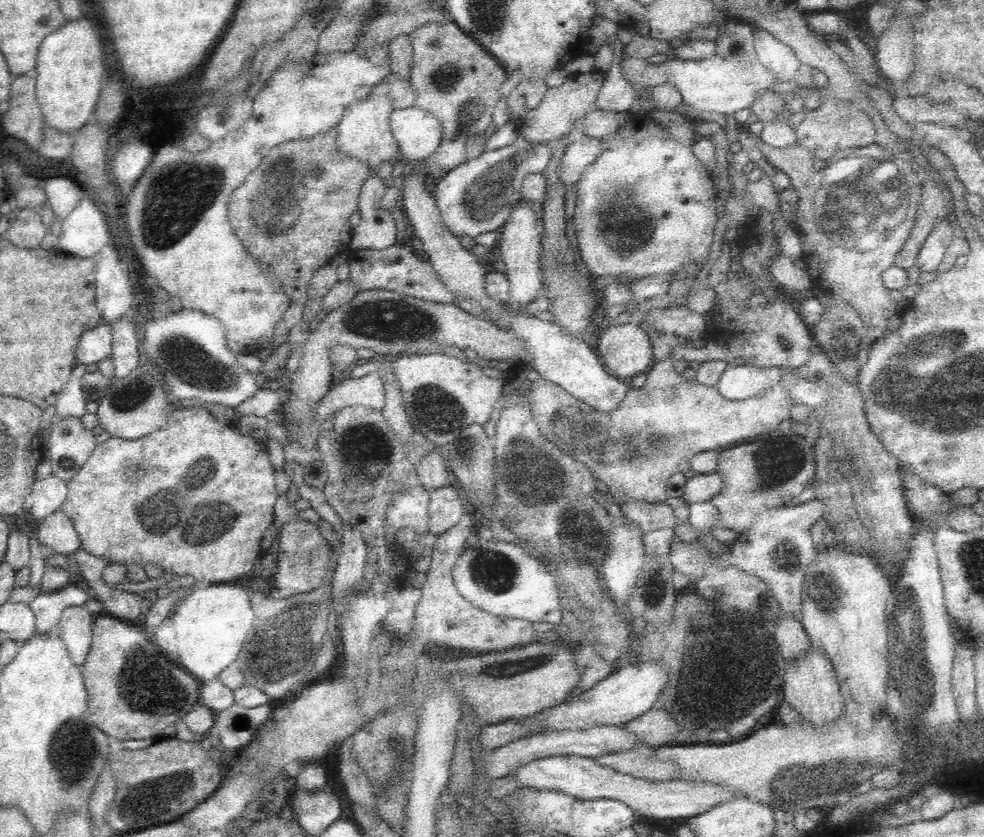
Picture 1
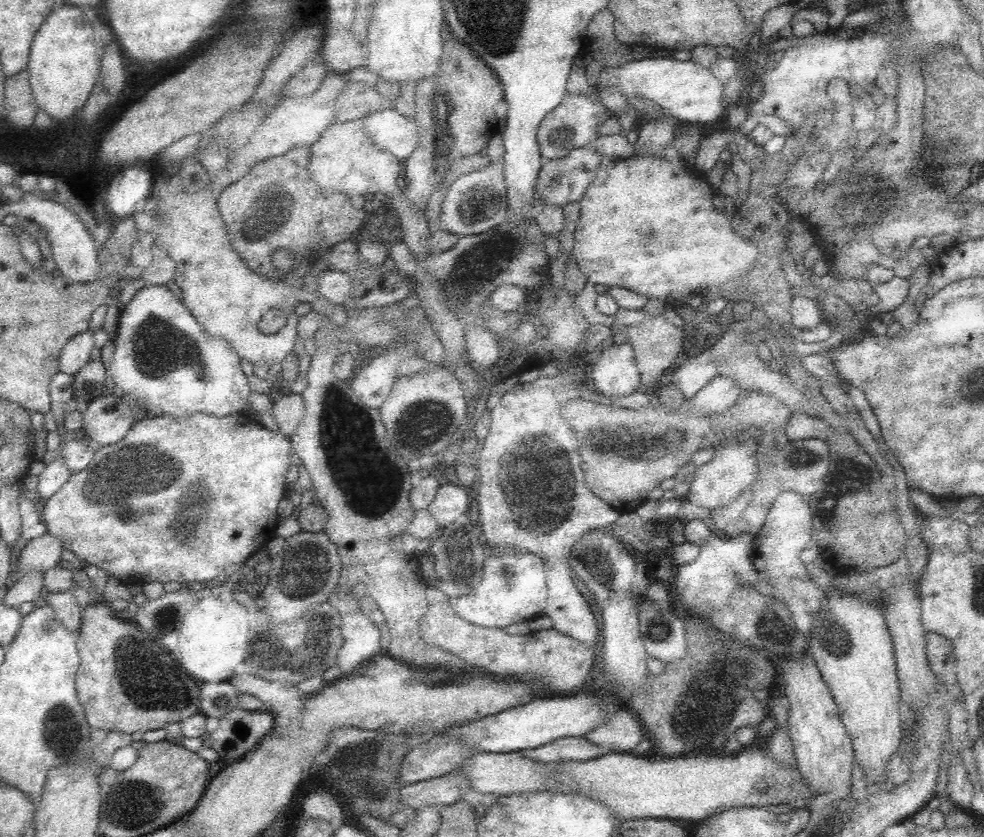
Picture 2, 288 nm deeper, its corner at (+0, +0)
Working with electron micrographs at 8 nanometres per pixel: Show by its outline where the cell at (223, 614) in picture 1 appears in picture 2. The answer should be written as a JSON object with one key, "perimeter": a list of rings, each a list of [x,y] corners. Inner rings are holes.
{"perimeter":[[[202,598],[198,600],[186,614],[184,626],[180,630],[180,662],[186,668],[186,672],[204,682],[222,682],[228,680],[234,674],[234,666],[238,664],[238,658],[244,654],[246,648],[230,648],[228,640],[248,640],[252,620],[258,614],[266,614],[264,608],[258,604],[252,608],[246,608],[238,602],[222,602],[218,598]],[[194,644],[194,648],[190,648]]]}

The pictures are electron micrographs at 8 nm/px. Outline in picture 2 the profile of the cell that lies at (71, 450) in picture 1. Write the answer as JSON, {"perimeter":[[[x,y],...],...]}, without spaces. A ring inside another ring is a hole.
{"perimeter":[[[62,434],[62,446],[60,446],[60,456],[64,466],[72,472],[78,474],[86,470],[96,454],[96,446],[88,444],[86,440],[80,440],[72,434]]]}

